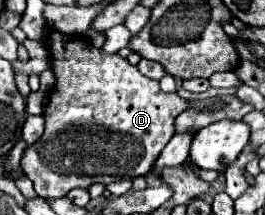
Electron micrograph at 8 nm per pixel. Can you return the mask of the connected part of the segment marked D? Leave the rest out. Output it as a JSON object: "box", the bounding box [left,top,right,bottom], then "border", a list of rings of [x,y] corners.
{"box":[21,31,189,199],"border":[[[51,31],[47,45],[57,81],[43,113],[45,133],[37,143],[27,145],[21,157],[21,169],[33,181],[35,193],[59,199],[71,189],[101,183],[101,171],[105,185],[147,175],[175,133],[175,117],[189,103],[177,93],[161,91],[159,81],[141,75],[127,59],[93,49],[83,37]]]}

